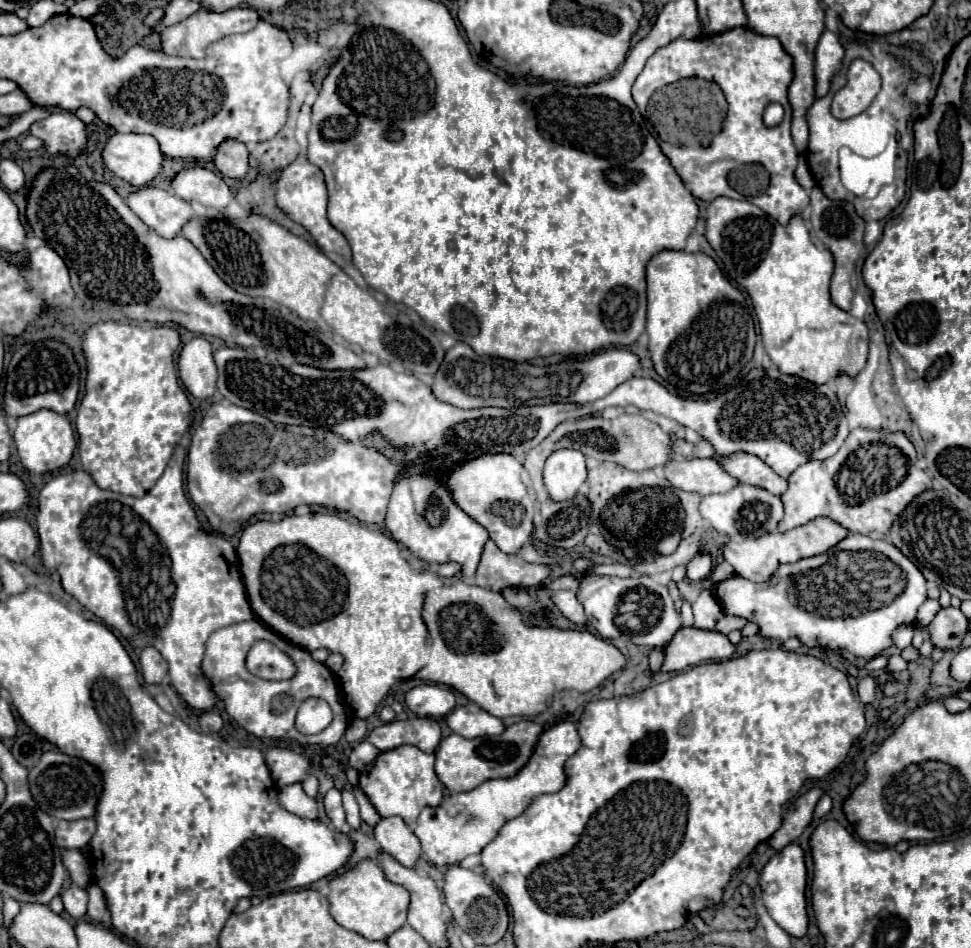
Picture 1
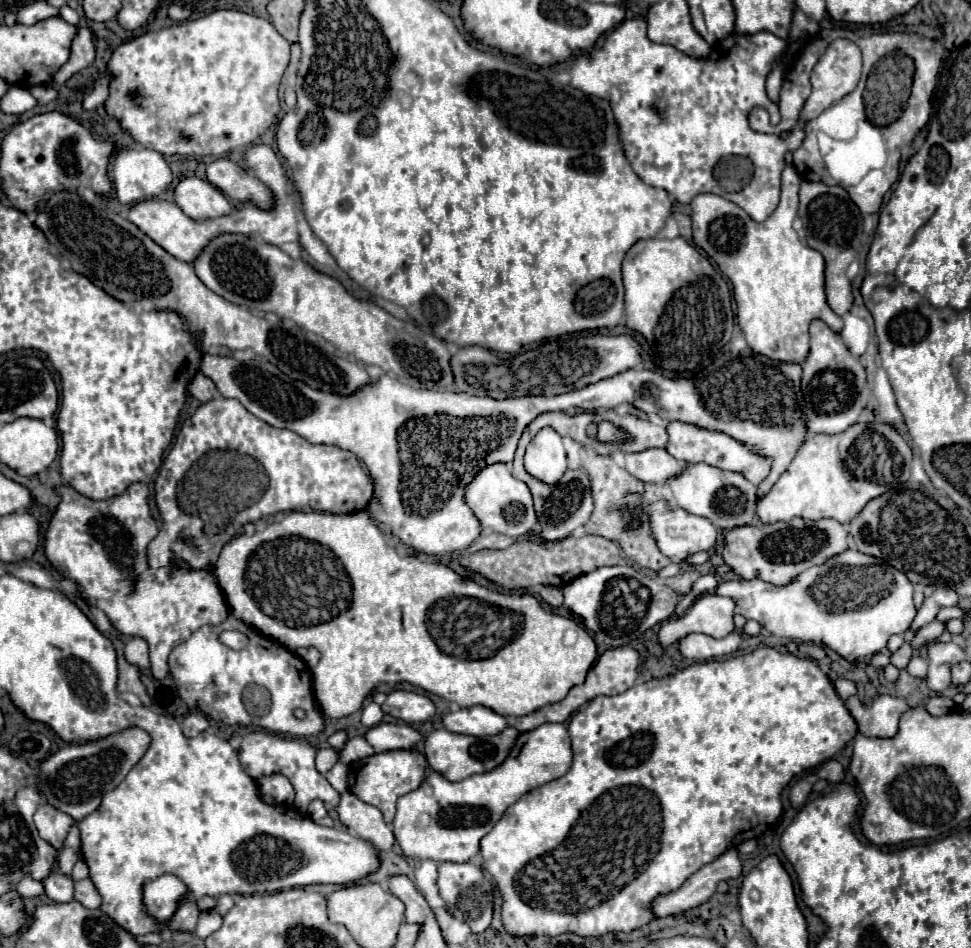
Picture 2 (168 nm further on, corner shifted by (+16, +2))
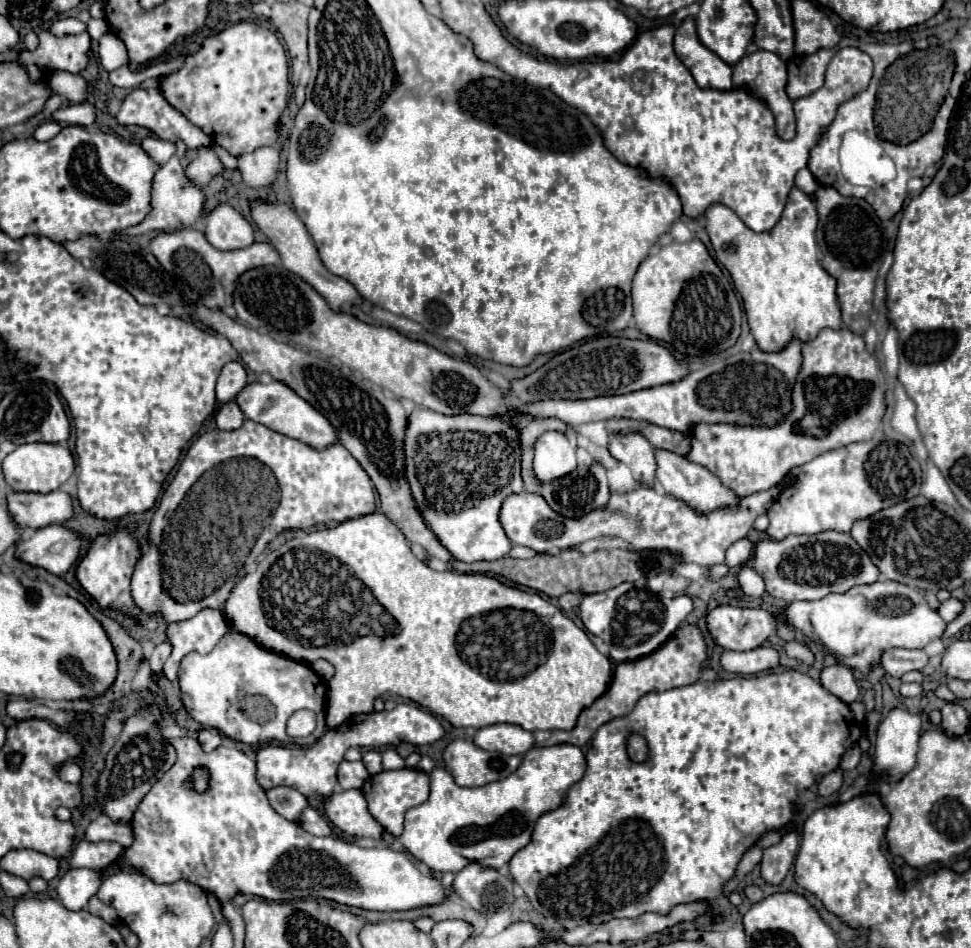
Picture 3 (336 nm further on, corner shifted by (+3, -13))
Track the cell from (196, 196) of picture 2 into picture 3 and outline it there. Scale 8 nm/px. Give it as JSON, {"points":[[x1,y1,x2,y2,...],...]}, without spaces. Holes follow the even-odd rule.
{"points":[[219,203,205,217,203,233,207,241,221,251,241,249,253,243,253,227,249,225,249,221,239,211,225,203]]}

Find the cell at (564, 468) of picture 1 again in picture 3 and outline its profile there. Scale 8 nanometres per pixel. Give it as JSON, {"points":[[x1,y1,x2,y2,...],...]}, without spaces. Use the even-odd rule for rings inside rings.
{"points":[[547,431,535,443,535,459,533,469,541,483,551,483,573,473,575,463,575,447,571,439,559,431]]}

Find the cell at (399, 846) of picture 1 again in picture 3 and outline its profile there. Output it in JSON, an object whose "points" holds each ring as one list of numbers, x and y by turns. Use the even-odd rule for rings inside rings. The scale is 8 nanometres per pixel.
{"points":[[359,789,333,793,323,801,329,821,351,837,369,837,377,843,383,843,385,829,369,813,367,801]]}

